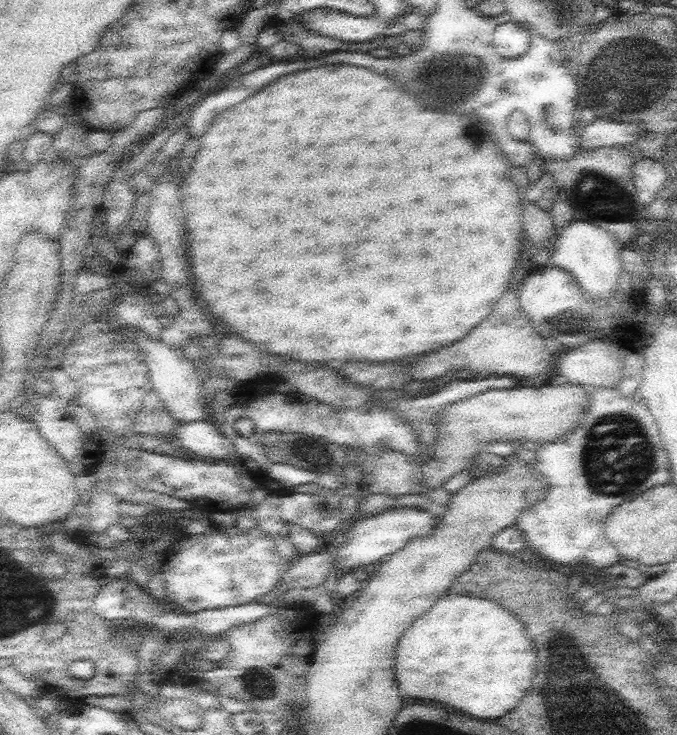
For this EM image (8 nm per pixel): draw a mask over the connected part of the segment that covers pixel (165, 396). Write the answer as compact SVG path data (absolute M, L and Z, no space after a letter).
M137 332L137 343L141 346L143 355L146 357L153 388L158 391L170 416L180 424L210 419L209 409L205 407L201 399L203 380L198 374L194 361L187 357L185 351L181 348L172 348L164 344L162 340L154 340L143 332Z

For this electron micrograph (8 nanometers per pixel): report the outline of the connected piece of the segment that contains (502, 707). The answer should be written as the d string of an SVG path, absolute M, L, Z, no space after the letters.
M449 591L405 630L395 651L395 677L403 698L428 698L450 704L452 708L466 710L474 718L500 718L514 710L530 690L538 666L534 641L512 611L500 602Z

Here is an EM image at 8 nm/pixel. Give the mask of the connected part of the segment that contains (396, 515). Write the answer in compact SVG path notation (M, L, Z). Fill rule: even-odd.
M396 508L390 509L380 515L372 515L359 520L352 524L346 540L342 545L336 544L332 539L327 541L327 547L333 547L334 553L337 554L336 564L345 571L349 568L358 568L365 566L369 570L377 564L380 558L389 557L396 551L402 550L413 539L422 539L432 533L432 529L439 523L441 516L432 514L426 510L417 508Z

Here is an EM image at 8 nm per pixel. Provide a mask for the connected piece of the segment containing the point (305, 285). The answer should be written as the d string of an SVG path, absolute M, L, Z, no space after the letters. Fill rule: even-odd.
M330 64L330 66L316 66L304 70L304 72L294 72L290 76L284 76L282 80L275 80L274 84L266 86L264 90L256 92L254 96L249 96L250 100L244 100L242 104L236 104L234 108L225 110L210 126L210 132L202 136L202 146L200 152L194 160L192 170L184 178L184 184L181 186L182 202L184 214L186 214L186 226L190 234L190 250L192 250L191 271L196 276L196 286L200 292L200 298L210 306L210 312L214 316L222 318L221 330L233 332L240 338L255 344L260 350L265 350L268 354L274 356L283 356L289 360L304 360L312 362L321 362L321 364L336 365L336 360L344 365L348 362L368 362L368 363L387 363L394 362L404 358L416 357L417 355L432 352L439 348L450 346L464 336L470 334L478 324L482 322L496 308L496 303L501 296L512 287L514 280L514 268L518 266L519 257L525 252L526 245L524 239L525 230L523 229L522 203L518 187L511 179L512 164L509 163L507 156L496 145L496 136L492 127L486 122L476 118L474 114L468 116L458 116L450 112L438 112L438 110L426 110L414 94L402 90L394 80L388 76L382 76L375 70L369 68L358 68L358 65L350 64Z

